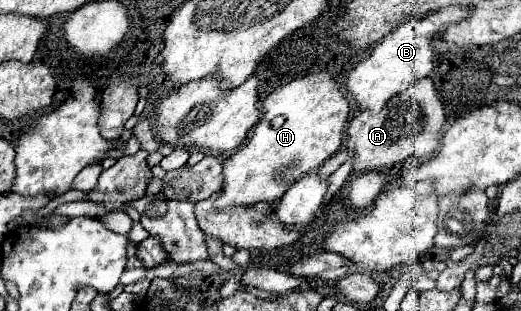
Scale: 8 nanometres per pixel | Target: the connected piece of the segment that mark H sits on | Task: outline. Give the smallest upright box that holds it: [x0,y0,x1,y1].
[216,70,350,208]

